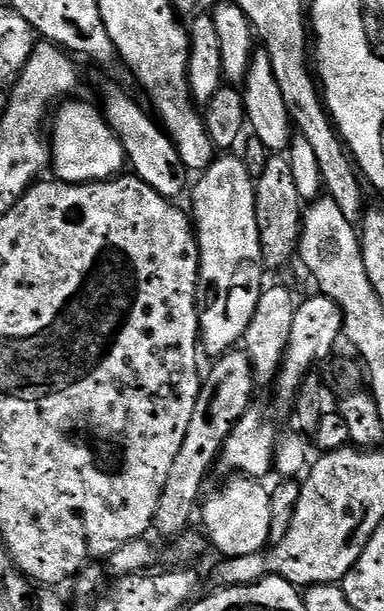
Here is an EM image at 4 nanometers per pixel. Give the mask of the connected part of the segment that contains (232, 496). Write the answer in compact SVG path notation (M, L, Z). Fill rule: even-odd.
M230 478L226 485L223 486L219 492L214 492L210 497L207 495L205 497L204 503L200 508L200 520L202 516L201 527L204 529L204 535L215 548L216 551L222 552L223 557L229 558L232 556L247 556L248 554L256 554L257 552L263 551L264 543L262 544L262 536L264 540L264 524L262 524L258 519L263 519L264 513L267 511L268 504L264 499L264 492L262 496L262 488L257 479L254 478ZM242 516L251 516L254 521L246 520L242 524Z

